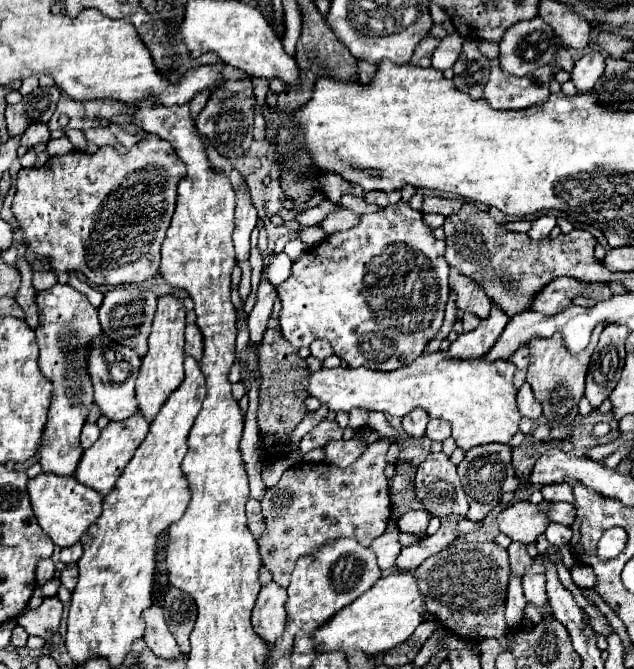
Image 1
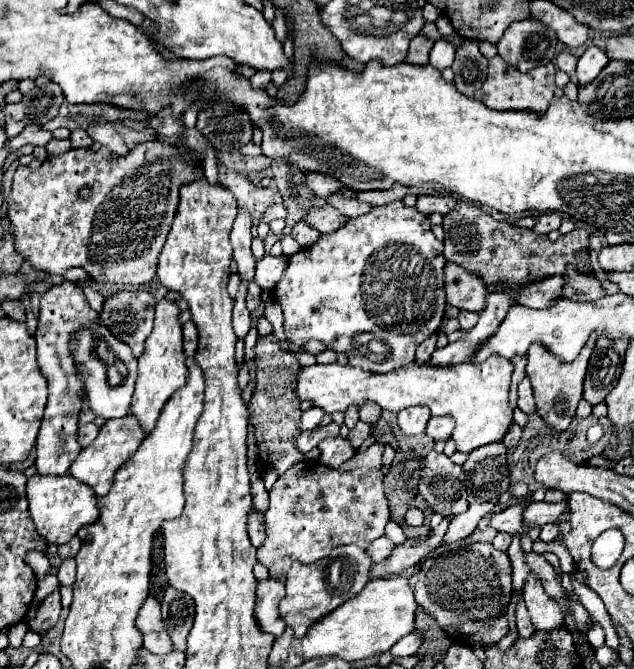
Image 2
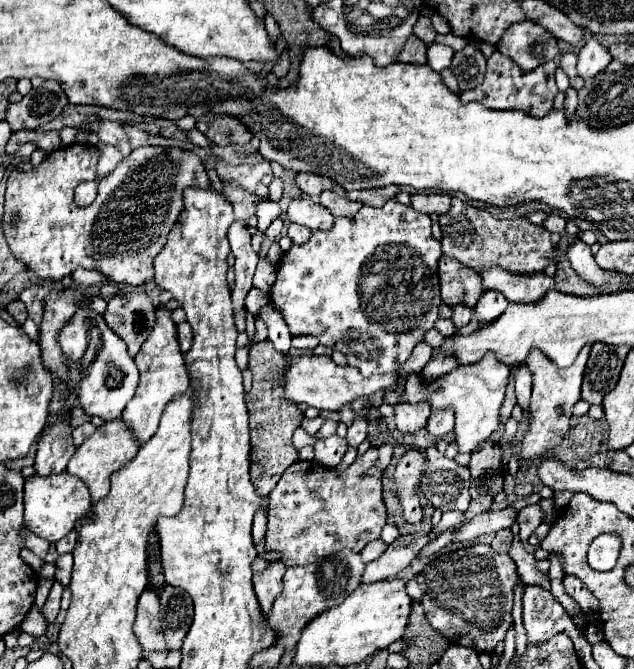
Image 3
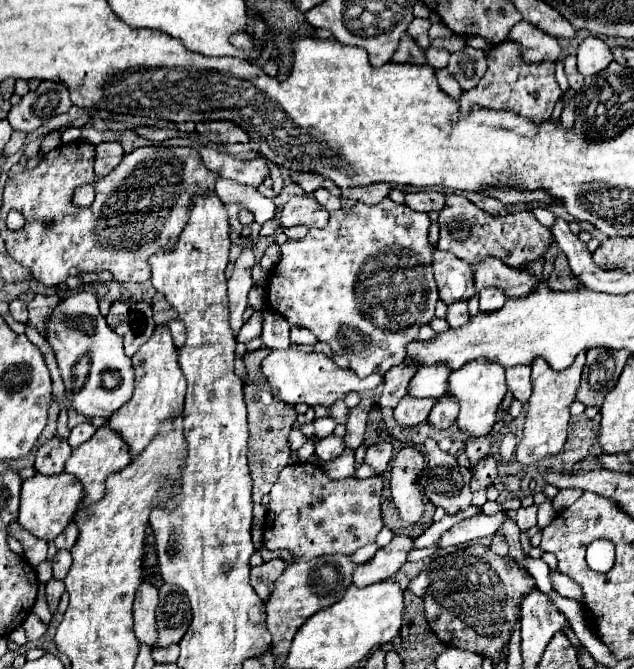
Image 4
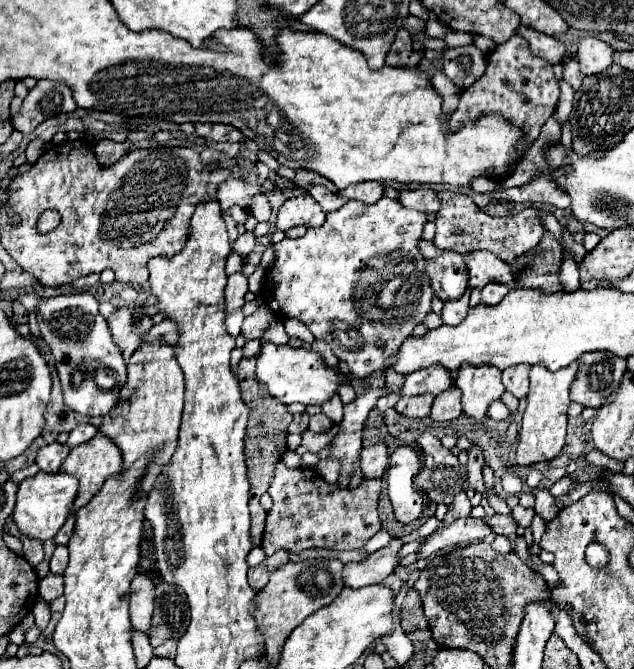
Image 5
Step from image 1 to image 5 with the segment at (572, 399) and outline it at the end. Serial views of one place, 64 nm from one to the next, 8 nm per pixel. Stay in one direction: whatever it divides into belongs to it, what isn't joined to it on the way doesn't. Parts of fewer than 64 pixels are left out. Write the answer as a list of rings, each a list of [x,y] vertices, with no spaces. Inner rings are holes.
[[[576,360],[576,364],[570,364],[568,368],[562,368],[560,372],[552,372],[542,364],[532,366],[528,406],[524,412],[522,430],[518,434],[518,448],[516,448],[516,462],[520,466],[552,460],[562,450],[566,438],[566,410],[570,404],[570,384],[574,382],[578,368],[580,360]]]

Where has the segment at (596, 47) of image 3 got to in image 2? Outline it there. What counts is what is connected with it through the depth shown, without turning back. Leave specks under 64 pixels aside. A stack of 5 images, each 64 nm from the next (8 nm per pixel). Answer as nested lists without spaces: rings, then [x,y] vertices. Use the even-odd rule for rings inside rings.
[[[590,46],[586,48],[586,52],[578,58],[578,66],[576,66],[576,76],[578,76],[578,86],[586,86],[590,84],[600,70],[608,64],[608,56],[604,50],[600,50],[598,46]]]

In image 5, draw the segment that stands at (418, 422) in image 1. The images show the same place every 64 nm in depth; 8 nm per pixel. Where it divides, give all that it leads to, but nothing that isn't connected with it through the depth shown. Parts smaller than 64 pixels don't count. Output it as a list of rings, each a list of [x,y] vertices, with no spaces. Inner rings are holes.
[[[402,396],[400,402],[394,406],[394,410],[406,418],[424,418],[430,414],[432,402],[434,396],[412,396],[412,398]]]

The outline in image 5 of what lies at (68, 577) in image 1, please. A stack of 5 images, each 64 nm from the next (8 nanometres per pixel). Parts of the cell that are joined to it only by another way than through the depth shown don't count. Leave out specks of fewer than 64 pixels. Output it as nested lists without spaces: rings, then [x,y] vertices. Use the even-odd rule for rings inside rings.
[[[56,546],[56,552],[50,560],[50,570],[54,574],[64,574],[66,566],[68,566],[68,548],[66,546]]]

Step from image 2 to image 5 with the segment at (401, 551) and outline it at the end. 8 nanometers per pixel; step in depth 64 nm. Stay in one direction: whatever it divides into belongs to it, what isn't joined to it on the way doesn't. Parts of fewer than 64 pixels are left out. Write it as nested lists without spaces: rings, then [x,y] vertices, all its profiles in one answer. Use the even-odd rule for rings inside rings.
[[[392,538],[388,546],[380,548],[378,552],[370,554],[362,562],[346,564],[344,568],[344,586],[350,588],[364,588],[370,584],[384,582],[400,564],[398,550],[404,546],[400,538]]]

